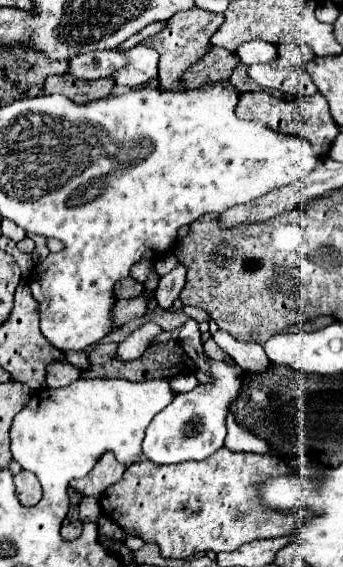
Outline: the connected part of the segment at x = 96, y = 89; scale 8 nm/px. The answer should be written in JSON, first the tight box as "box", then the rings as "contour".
{"box":[41,74,113,104],"contour":[[[67,74],[49,76],[45,80],[45,88],[41,94],[65,94],[75,104],[87,104],[89,100],[107,98],[113,90],[113,78],[99,78],[99,80],[77,80]]]}

